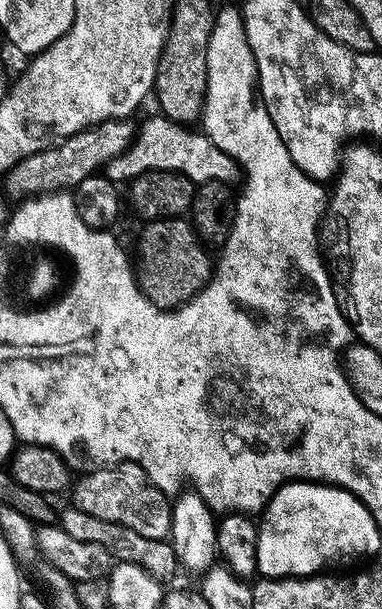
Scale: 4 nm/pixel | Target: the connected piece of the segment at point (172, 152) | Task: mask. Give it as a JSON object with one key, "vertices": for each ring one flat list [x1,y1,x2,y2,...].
{"vertices":[[156,115,144,126,140,126,136,141,119,159,112,161,107,167,107,176,118,183,131,183,136,177,148,173,178,173,191,179,197,185,206,185,212,181,233,183,239,177,239,166,204,132,194,131,184,125,176,125,164,115]]}

